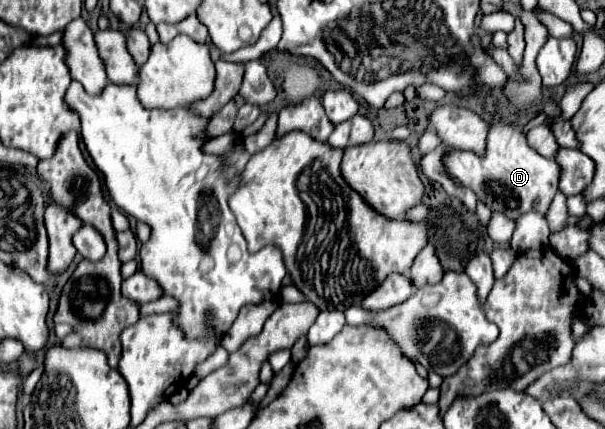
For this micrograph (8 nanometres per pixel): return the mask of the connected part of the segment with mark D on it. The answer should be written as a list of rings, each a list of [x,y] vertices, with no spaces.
[[[498,121],[490,125],[486,157],[476,157],[472,151],[448,151],[446,169],[462,185],[468,185],[480,201],[492,211],[502,211],[510,219],[518,219],[528,211],[536,211],[546,217],[548,207],[558,193],[560,165],[536,153],[528,143],[526,135],[510,123]]]

